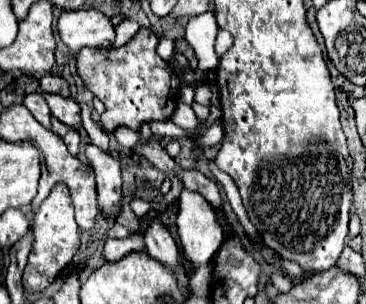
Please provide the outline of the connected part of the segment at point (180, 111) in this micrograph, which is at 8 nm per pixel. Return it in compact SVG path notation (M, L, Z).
M177 105L177 111L175 111L175 115L173 115L171 121L173 121L175 125L187 129L187 131L193 131L193 129L197 129L197 127L203 125L201 121L197 121L193 109L187 107L187 105Z

